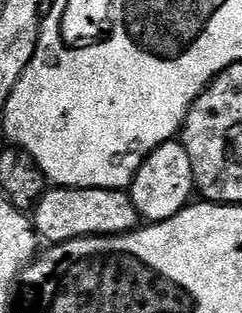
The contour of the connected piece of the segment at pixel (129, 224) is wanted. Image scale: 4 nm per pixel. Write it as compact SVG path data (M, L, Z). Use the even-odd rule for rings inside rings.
M48 187L33 209L33 227L40 241L64 244L86 236L120 236L140 227L141 217L130 195L117 188Z

